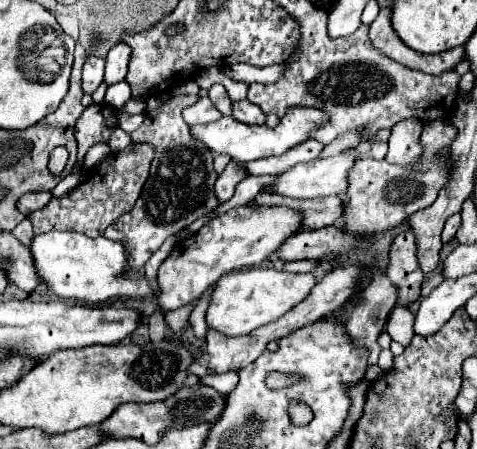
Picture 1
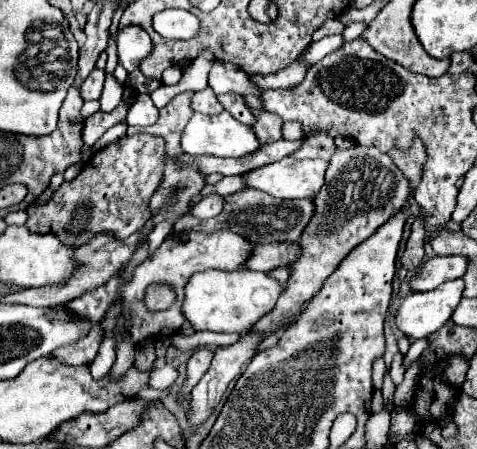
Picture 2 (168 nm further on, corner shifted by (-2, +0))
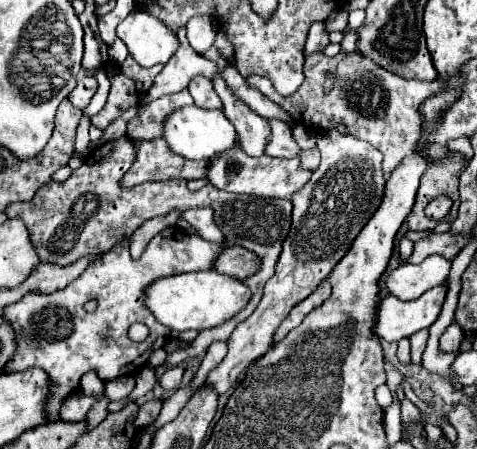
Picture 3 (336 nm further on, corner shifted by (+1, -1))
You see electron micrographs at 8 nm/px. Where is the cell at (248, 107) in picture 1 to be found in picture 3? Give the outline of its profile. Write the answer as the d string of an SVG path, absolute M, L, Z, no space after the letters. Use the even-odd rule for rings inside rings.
M268 120L268 124L272 130L272 136L268 140L266 154L274 156L274 158L296 158L300 148L296 146L296 142L292 138L290 126L280 120Z

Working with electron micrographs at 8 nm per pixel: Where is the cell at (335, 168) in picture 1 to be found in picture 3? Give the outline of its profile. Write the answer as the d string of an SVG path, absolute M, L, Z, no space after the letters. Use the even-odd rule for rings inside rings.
M234 146L224 154L216 154L216 160L210 164L206 178L210 180L210 184L226 192L252 194L264 198L290 198L296 190L300 190L308 182L310 176L312 170L304 170L299 158L274 158L266 154L256 158L244 154L240 148Z

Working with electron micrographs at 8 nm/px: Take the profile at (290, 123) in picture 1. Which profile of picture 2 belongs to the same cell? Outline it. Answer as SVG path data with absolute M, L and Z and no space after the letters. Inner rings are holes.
M221 111L219 115L203 115L193 113L187 127L181 135L181 147L187 155L215 155L215 157L243 157L245 153L255 153L255 149L261 147L255 133L233 119L227 111Z

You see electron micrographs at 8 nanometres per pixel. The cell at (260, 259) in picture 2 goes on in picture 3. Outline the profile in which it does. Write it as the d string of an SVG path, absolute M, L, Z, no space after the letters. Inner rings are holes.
M226 246L214 266L220 274L228 274L232 278L244 280L260 270L260 258L242 246Z

